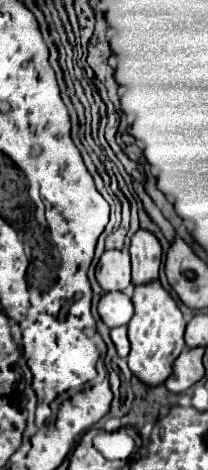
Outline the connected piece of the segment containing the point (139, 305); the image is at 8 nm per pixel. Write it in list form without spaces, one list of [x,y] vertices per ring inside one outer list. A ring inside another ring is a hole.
[[[160,281],[134,287],[132,301],[134,301],[134,317],[128,323],[128,339],[132,345],[128,355],[128,369],[144,385],[158,387],[166,383],[166,379],[172,375],[172,363],[184,349],[186,321],[176,301],[164,291]]]

